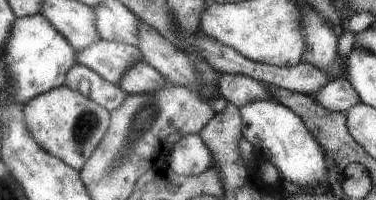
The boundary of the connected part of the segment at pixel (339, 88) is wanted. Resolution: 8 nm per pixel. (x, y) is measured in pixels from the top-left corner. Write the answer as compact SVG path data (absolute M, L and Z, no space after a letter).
M345 78L330 80L312 94L315 104L329 112L346 113L352 106L360 103L358 93Z

